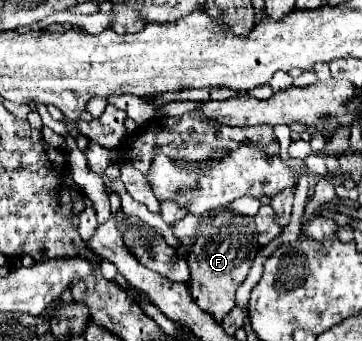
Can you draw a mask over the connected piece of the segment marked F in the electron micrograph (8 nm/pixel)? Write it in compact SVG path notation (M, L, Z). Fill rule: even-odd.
M221 208L213 214L211 224L201 224L195 236L195 242L187 254L187 262L191 268L191 296L205 312L213 314L217 322L235 306L235 290L245 280L253 256L259 250L257 244L257 228L251 216L239 216L231 208ZM245 242L245 246L235 246Z

